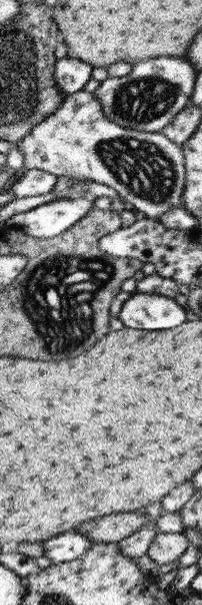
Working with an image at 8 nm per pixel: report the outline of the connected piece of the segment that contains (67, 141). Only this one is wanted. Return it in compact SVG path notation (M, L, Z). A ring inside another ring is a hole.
M80 90L66 95L60 108L37 124L37 126L16 147L24 153L23 170L40 169L58 176L70 176L76 180L88 178L101 185L113 188L119 198L130 208L144 212L151 219L174 208L182 207L182 194L186 186L185 158L182 147L166 138L164 132L141 132L124 128L108 119L102 113L102 103L94 93Z

